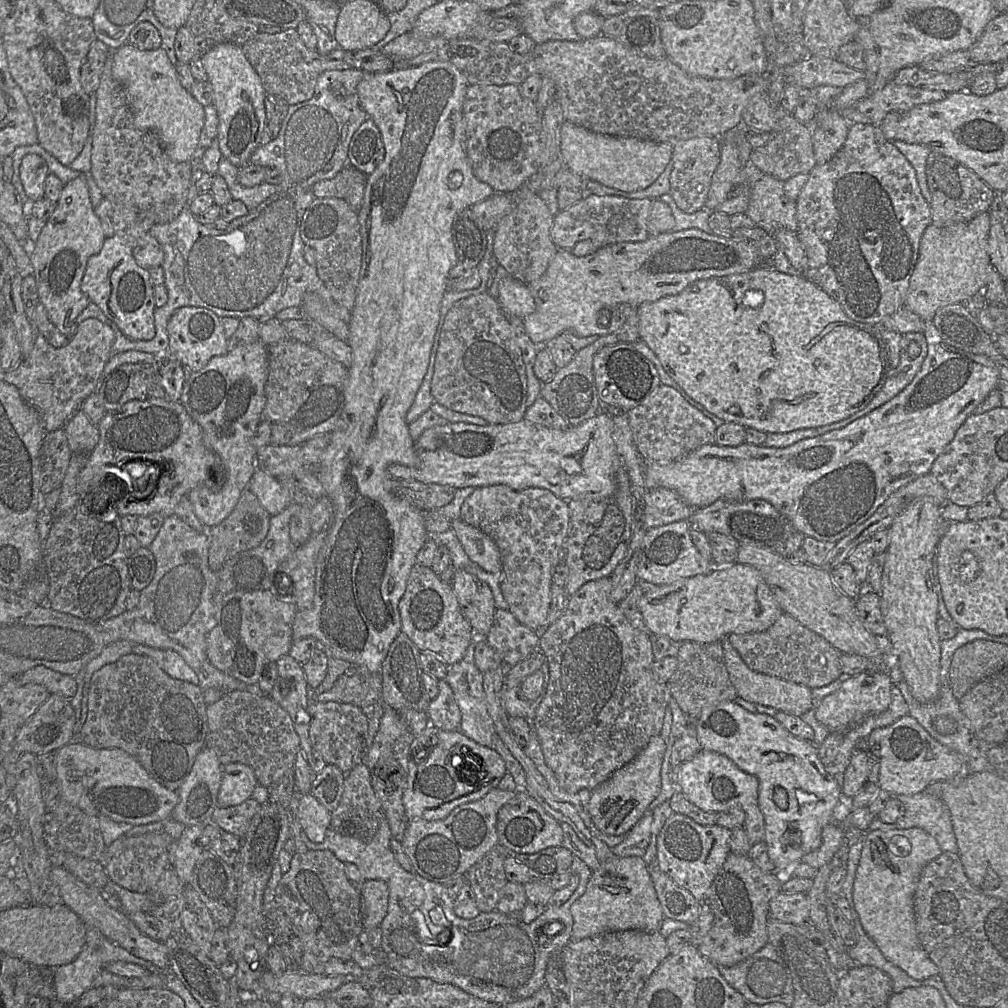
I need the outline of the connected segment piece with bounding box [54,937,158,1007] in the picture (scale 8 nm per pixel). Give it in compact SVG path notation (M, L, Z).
M104 937L104 940L98 947L89 947L85 943L80 954L72 962L54 968L54 987L57 999L65 1005L74 1007L82 994L93 987L93 983L98 974L105 969L108 964L116 961L125 961L141 965L147 969L148 972L158 971L152 969L150 962L135 956L125 948Z

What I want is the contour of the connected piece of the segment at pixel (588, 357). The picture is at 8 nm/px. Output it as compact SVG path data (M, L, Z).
M617 333L599 336L595 342L577 351L573 360L565 367L558 369L550 381L543 383L540 396L549 402L570 425L577 425L588 420L602 409L603 405L598 397L594 381L593 359L601 348L618 341Z

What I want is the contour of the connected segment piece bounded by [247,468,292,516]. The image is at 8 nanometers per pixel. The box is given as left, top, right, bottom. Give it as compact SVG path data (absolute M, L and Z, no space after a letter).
M257 468L247 487L271 516L281 513L291 502L287 489L274 476Z

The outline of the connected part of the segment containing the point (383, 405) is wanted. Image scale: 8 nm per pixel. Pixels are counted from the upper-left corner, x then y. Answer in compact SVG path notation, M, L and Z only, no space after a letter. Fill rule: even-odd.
M428 61L406 69L391 69L382 72L366 72L357 85L360 106L378 127L385 156L375 170L367 176L363 201L357 211L359 232L362 245L362 260L356 297L348 322L348 344L352 349L352 364L348 368L348 379L344 390L344 405L338 424L330 433L330 441L322 459L316 468L316 474L323 484L326 495L333 505L333 521L329 533L321 547L315 566L315 593L310 608L297 611L292 623L293 642L303 638L313 638L319 647L329 655L367 668L370 672L380 673L391 643L402 632L399 601L407 585L410 572L416 564L416 556L429 538L425 527L424 510L419 510L407 501L397 497L392 491L392 480L396 480L388 472L391 464L402 464L418 467L420 459L416 452L415 441L409 432L406 415L414 402L416 393L422 384L429 365L431 348L440 320L441 300L448 289L449 271L457 263L457 256L452 240L452 224L459 212L489 198L495 191L486 183L479 181L473 174L470 161L466 154L465 122L463 103L468 87L465 76L447 61Z

